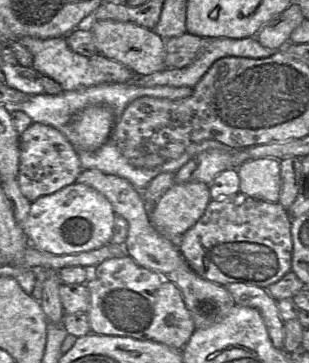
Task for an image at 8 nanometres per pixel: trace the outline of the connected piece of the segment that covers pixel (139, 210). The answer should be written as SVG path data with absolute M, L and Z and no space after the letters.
M83 169L76 183L86 184L100 192L111 203L115 214L126 219L128 222L126 253L137 264L162 274L179 289L196 329L207 328L229 314L235 303L226 287L200 277L190 268L179 248L154 228L149 218L149 206L141 192L128 180L96 169Z

